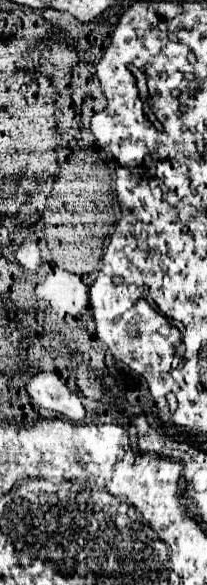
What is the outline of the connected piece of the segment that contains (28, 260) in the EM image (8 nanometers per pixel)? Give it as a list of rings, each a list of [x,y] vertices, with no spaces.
[[[26,238],[22,248],[16,252],[16,260],[26,268],[26,270],[36,270],[42,264],[40,250],[32,238]]]

